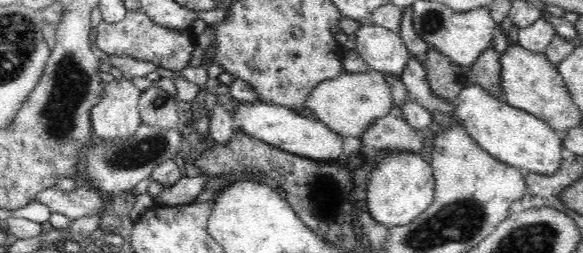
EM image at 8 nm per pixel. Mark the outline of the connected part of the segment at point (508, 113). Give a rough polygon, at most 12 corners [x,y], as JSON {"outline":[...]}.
{"outline":[[479,85],[451,117],[497,160],[559,170],[563,137]]}

